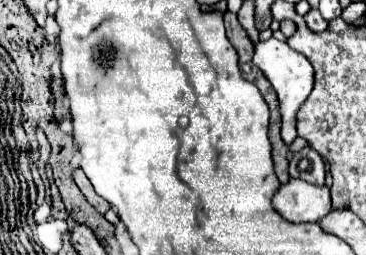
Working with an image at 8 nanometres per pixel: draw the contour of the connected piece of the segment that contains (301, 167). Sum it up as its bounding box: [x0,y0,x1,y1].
[289,145,325,185]

